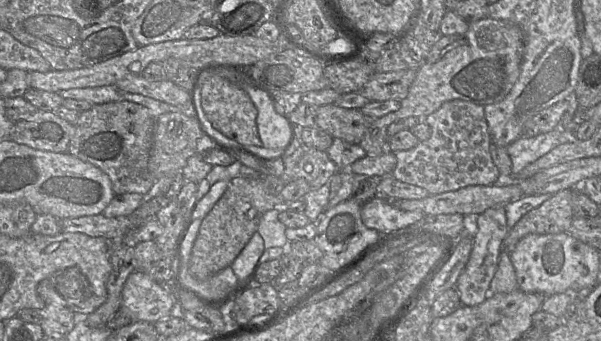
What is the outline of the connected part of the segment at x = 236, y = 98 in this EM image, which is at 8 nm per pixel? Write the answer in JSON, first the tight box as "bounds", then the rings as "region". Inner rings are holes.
{"bounds":[199,74,262,146],"region":[[[220,74],[208,78],[203,77],[199,86],[201,87],[202,108],[216,130],[243,146],[262,146],[256,123],[257,108],[245,90]]]}

